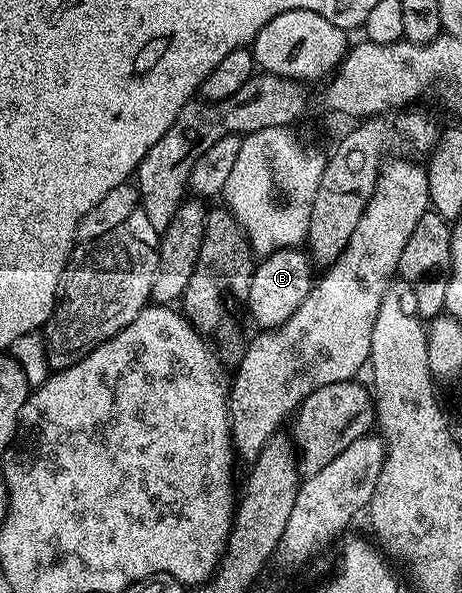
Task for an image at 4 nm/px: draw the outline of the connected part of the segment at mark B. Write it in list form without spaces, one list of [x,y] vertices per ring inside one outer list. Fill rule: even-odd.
[[[290,248],[264,255],[254,265],[253,274],[249,277],[249,291],[243,295],[243,302],[249,305],[249,314],[257,328],[274,330],[291,320],[291,316],[295,316],[295,308],[299,308],[303,300],[307,300],[315,284],[313,270],[315,271],[314,263],[301,248]]]

